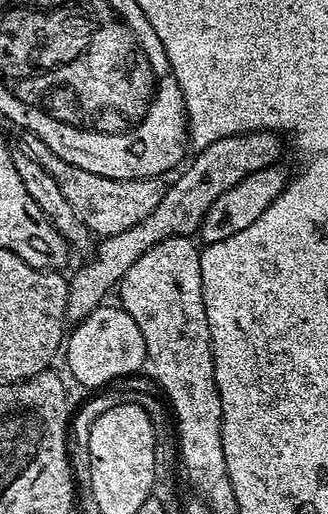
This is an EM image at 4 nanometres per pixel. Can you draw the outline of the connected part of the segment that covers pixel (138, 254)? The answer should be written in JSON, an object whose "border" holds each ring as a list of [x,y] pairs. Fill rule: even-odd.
{"border":[[[260,129],[258,133],[240,133],[227,139],[219,139],[200,150],[196,154],[197,158],[193,162],[190,160],[176,174],[178,177],[174,179],[173,185],[171,181],[163,199],[159,199],[159,207],[155,207],[155,211],[151,211],[147,219],[135,223],[135,227],[127,227],[127,231],[119,231],[119,235],[103,237],[96,242],[95,252],[92,254],[94,257],[74,277],[68,278],[66,322],[82,321],[84,317],[91,315],[91,311],[100,309],[108,298],[105,296],[108,295],[109,288],[112,285],[114,288],[121,277],[127,275],[131,263],[135,263],[135,259],[143,259],[143,255],[147,255],[151,247],[163,243],[163,239],[168,237],[189,237],[196,234],[201,228],[203,217],[207,215],[207,211],[211,211],[211,205],[215,203],[215,199],[219,199],[219,195],[223,195],[223,191],[231,191],[231,187],[235,187],[235,183],[243,183],[247,175],[263,167],[276,165],[282,160],[281,141],[278,134]]]}

